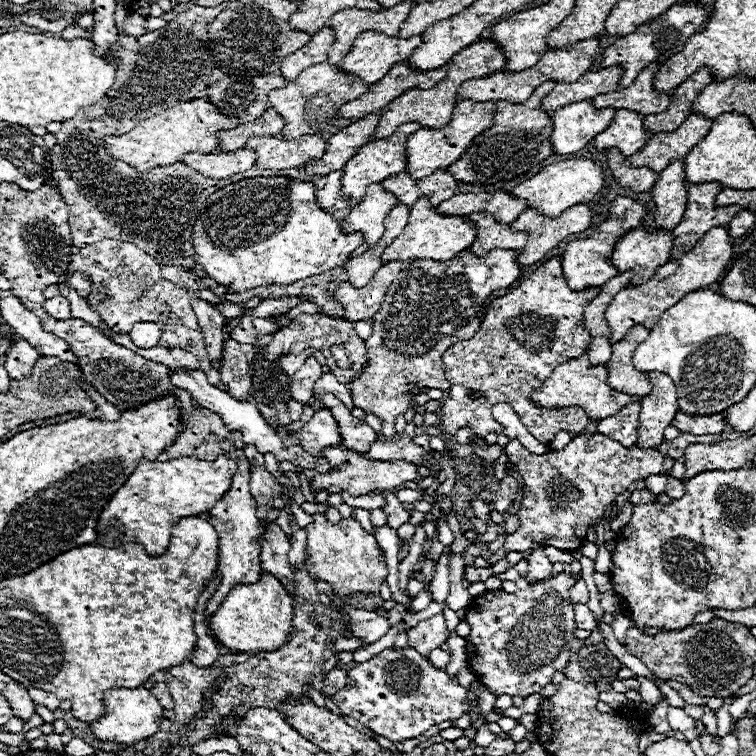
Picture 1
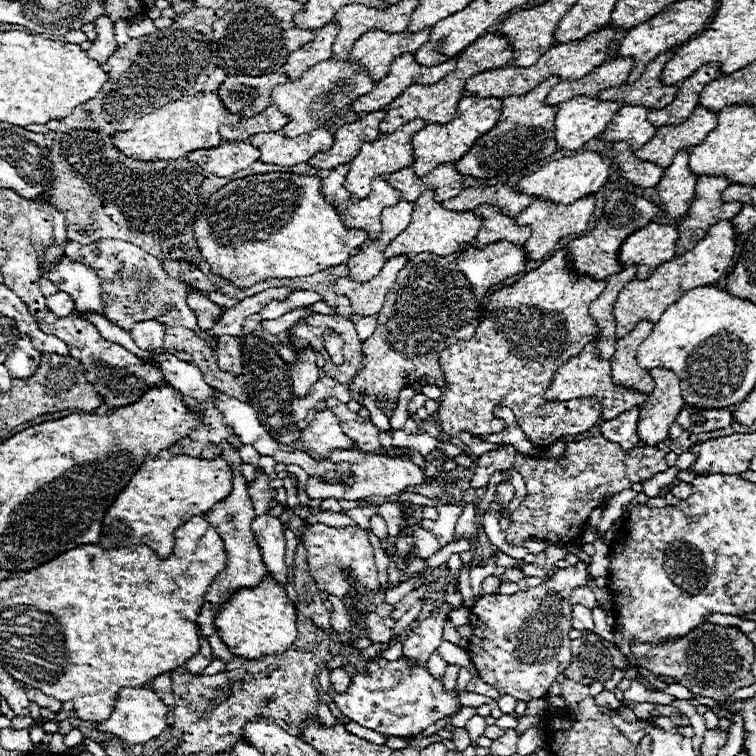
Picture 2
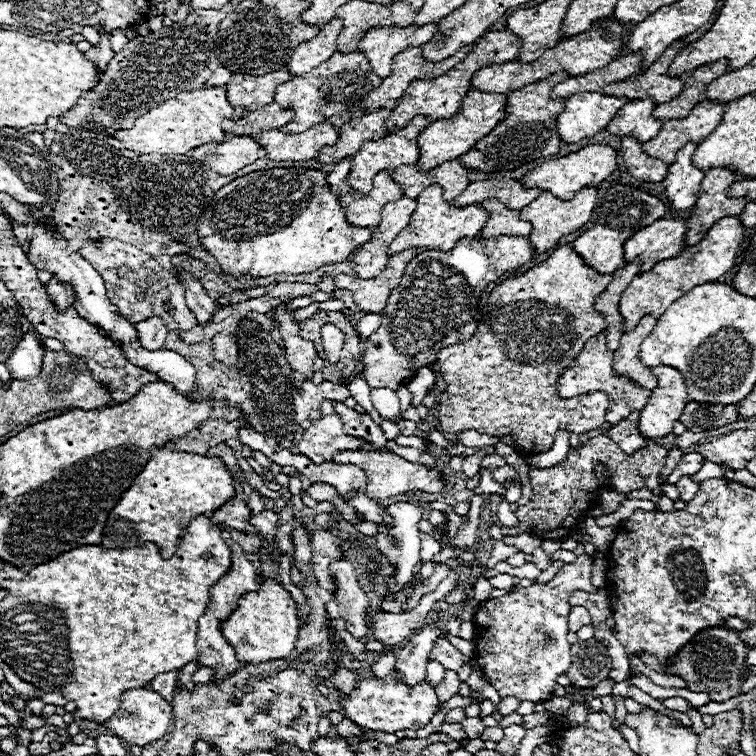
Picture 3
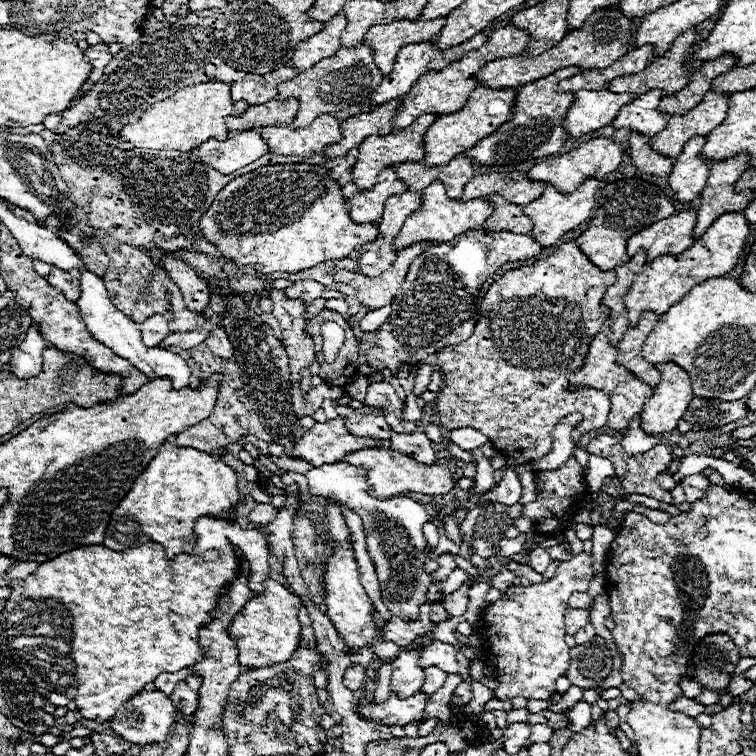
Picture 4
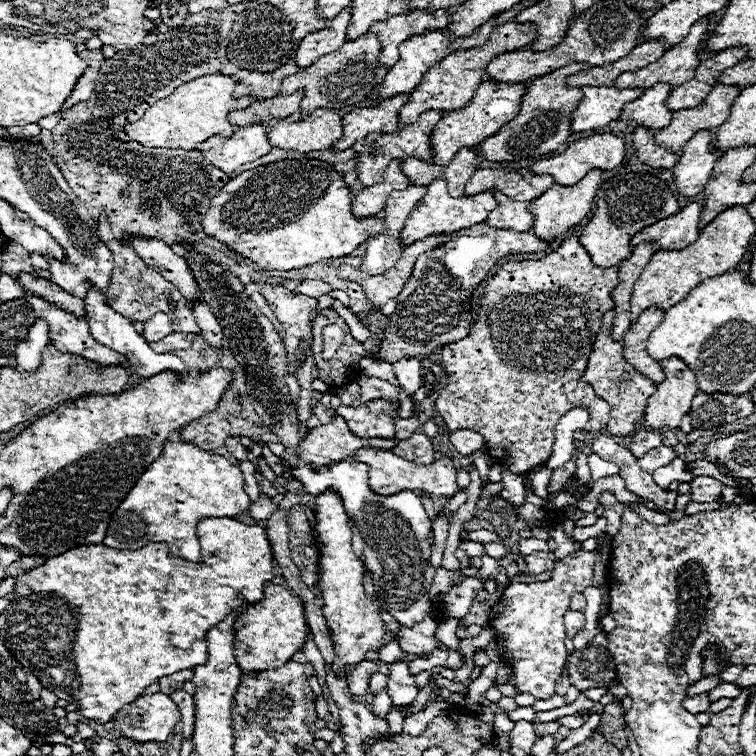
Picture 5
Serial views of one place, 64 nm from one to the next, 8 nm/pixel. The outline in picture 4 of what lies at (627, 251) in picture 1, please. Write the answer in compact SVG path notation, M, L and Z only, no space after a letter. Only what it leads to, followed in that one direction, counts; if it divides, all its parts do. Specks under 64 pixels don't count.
M686 210L660 222L654 222L652 226L640 230L628 240L626 252L632 258L638 250L646 250L648 254L646 264L664 254L680 254L694 244L692 240L694 224L696 210Z

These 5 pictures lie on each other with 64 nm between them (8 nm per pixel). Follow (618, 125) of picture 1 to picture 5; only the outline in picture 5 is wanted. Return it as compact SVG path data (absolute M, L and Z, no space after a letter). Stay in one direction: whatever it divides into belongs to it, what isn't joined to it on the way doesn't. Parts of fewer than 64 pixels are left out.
M656 84L648 88L640 98L624 106L620 120L634 120L640 126L650 128L654 132L662 130L664 126L670 124L670 118L672 118L672 112L664 106L670 92L672 88L668 84Z

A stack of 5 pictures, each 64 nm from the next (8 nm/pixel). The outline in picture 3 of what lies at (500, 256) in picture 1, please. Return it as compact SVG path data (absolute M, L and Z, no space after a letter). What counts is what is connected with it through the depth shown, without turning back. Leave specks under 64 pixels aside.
M462 238L450 252L438 252L438 250L424 250L408 262L404 268L404 278L400 278L400 284L392 290L386 308L382 312L382 324L380 328L364 342L362 352L362 378L368 382L368 386L374 388L392 388L398 390L404 382L412 380L420 368L432 368L436 364L436 356L442 348L458 342L466 342L476 326L476 298L482 296L484 288L490 282L496 282L506 272L514 272L520 266L528 264L534 258L534 250L530 246L528 238L490 238L490 240L478 240L478 238Z

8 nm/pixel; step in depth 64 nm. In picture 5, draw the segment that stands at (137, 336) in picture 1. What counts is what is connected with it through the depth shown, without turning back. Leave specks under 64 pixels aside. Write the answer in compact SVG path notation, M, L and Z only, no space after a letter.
M158 312L150 320L144 322L144 338L146 338L148 344L158 342L160 338L164 338L168 334L172 334L172 322L170 322L170 318L166 314Z

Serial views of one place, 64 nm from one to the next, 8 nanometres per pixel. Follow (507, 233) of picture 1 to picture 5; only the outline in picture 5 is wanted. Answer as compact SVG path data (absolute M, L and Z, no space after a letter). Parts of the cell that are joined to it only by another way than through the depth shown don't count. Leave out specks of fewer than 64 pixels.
M494 192L494 198L498 202L496 210L486 218L486 224L492 228L508 228L516 232L530 232L532 230L532 214L528 212L526 202L514 202L506 198L500 192Z

